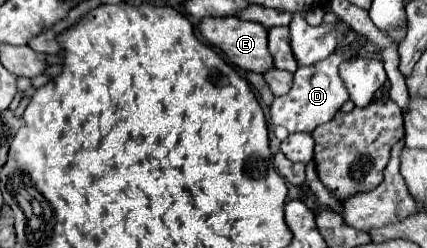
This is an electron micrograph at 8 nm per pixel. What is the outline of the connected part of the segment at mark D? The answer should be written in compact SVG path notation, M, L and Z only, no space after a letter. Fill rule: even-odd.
M348 51L342 55L330 55L328 59L321 60L310 67L298 67L288 95L274 97L274 101L270 103L272 125L282 125L290 133L298 133L298 131L310 133L318 125L328 123L334 117L334 113L342 107L342 103L348 101L348 91L338 77L338 63L342 63L352 55L354 51Z

